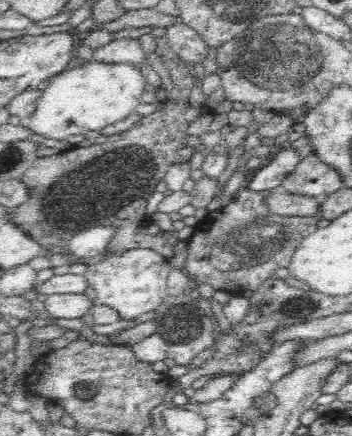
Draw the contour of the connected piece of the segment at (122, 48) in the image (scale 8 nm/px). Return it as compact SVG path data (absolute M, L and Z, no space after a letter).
M137 38L117 39L105 46L94 50L92 60L95 62L128 62L140 65L145 62L147 55Z

